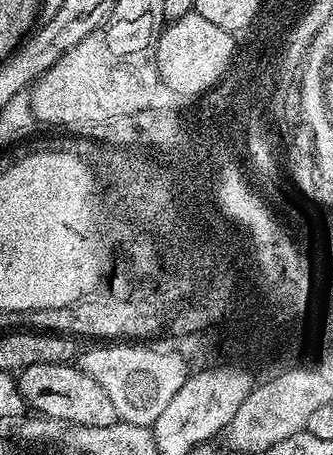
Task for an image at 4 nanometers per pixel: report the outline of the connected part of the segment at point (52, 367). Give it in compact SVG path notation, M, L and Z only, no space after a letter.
M33 364L18 371L17 381L21 396L36 415L56 423L67 422L71 426L88 426L89 428L109 428L119 421L117 408L109 400L105 388L93 380L85 371L75 364Z

